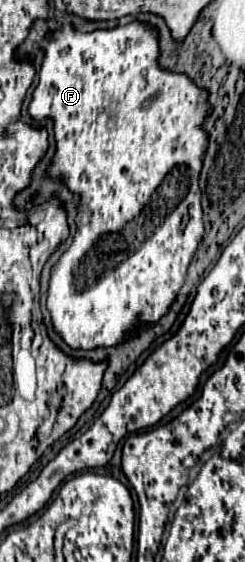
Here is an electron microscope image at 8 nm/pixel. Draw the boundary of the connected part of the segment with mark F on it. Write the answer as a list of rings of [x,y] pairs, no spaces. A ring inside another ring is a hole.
[[[132,21],[132,23],[126,23],[126,25],[118,25],[118,27],[114,27],[114,29],[96,29],[96,31],[90,31],[90,33],[78,33],[72,25],[66,25],[66,27],[62,27],[62,29],[56,29],[56,31],[50,31],[50,33],[46,33],[44,35],[44,41],[46,41],[46,47],[44,47],[44,59],[42,59],[42,65],[40,65],[40,71],[38,71],[38,85],[36,85],[36,89],[32,91],[32,101],[30,101],[30,105],[28,105],[28,113],[30,113],[30,117],[34,119],[34,121],[42,121],[42,119],[50,119],[52,123],[54,123],[54,141],[56,141],[56,153],[54,153],[54,159],[50,159],[50,163],[48,163],[48,167],[46,167],[46,173],[48,173],[48,177],[52,177],[52,179],[58,179],[58,177],[62,177],[62,183],[74,193],[74,195],[78,195],[78,199],[80,199],[80,203],[82,205],[86,205],[88,207],[88,213],[90,213],[90,217],[88,217],[88,223],[86,225],[78,225],[76,227],[76,231],[80,229],[80,237],[76,237],[74,235],[74,241],[70,243],[70,247],[60,255],[60,259],[52,265],[52,269],[50,269],[50,285],[48,285],[48,299],[46,299],[46,309],[48,309],[48,313],[50,313],[50,319],[52,319],[52,327],[54,327],[54,331],[64,339],[64,343],[66,345],[70,345],[70,349],[84,349],[84,351],[92,351],[92,349],[98,349],[98,347],[116,347],[116,345],[120,345],[120,343],[124,343],[126,339],[130,339],[130,337],[136,337],[138,335],[138,331],[140,331],[140,325],[142,325],[142,331],[148,327],[148,325],[156,325],[166,313],[168,313],[168,309],[172,307],[172,303],[174,303],[174,299],[176,299],[176,295],[178,295],[178,291],[182,289],[182,285],[184,285],[184,279],[186,279],[186,271],[188,271],[188,267],[190,267],[190,263],[192,263],[192,259],[194,259],[194,253],[196,253],[196,249],[198,249],[198,245],[200,245],[200,241],[202,241],[202,237],[204,237],[204,223],[202,223],[202,217],[204,217],[204,213],[202,213],[202,191],[200,191],[200,171],[202,171],[202,161],[204,161],[204,157],[206,157],[206,151],[208,151],[208,133],[204,131],[204,119],[206,119],[206,115],[210,115],[212,113],[212,107],[210,107],[210,103],[208,103],[208,97],[210,97],[210,93],[208,91],[204,91],[204,89],[200,89],[186,73],[174,73],[174,71],[168,71],[168,69],[164,69],[164,67],[160,67],[160,61],[158,61],[158,57],[160,57],[160,47],[158,47],[158,33],[150,27],[150,25],[146,25],[146,23],[142,23],[142,21]],[[104,109],[104,115],[108,115],[108,121],[104,123],[104,127],[96,127],[96,119],[101,120],[102,117],[98,118],[98,112],[102,113]]]

